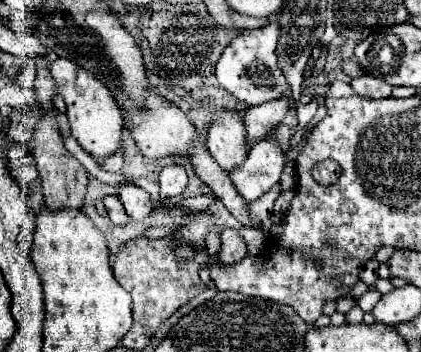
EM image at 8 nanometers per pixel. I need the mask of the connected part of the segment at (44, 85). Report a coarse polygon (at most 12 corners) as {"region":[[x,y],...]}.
{"region":[[37,58],[43,112],[33,156],[43,208],[83,208],[85,168],[65,150],[55,120],[49,60]]}

